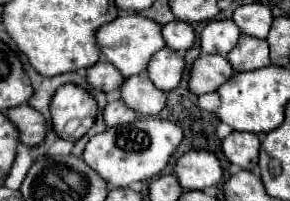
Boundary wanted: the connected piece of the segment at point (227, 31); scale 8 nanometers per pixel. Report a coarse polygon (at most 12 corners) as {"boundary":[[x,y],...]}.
{"boundary":[[211,21],[201,31],[201,51],[227,55],[241,29]]}

